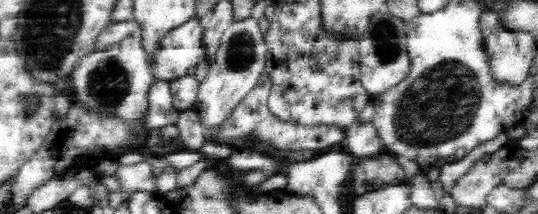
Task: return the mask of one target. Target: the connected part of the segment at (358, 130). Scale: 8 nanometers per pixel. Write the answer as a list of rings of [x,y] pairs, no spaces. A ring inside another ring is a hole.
[[[358,115],[349,125],[345,125],[343,143],[349,151],[349,155],[360,158],[374,157],[384,151],[374,123],[361,121]]]

